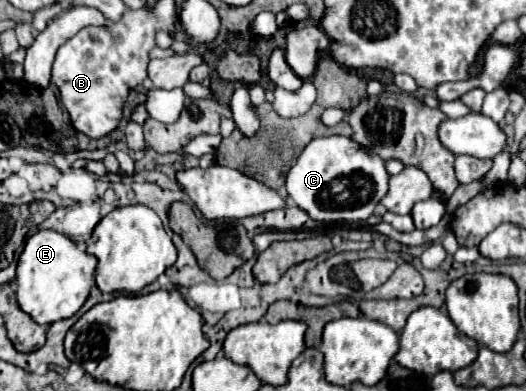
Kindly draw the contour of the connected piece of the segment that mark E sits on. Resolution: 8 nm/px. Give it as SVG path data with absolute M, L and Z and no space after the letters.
M51 229L37 231L27 239L17 261L17 303L39 325L73 317L95 285L95 267L97 257L81 251L67 235Z

